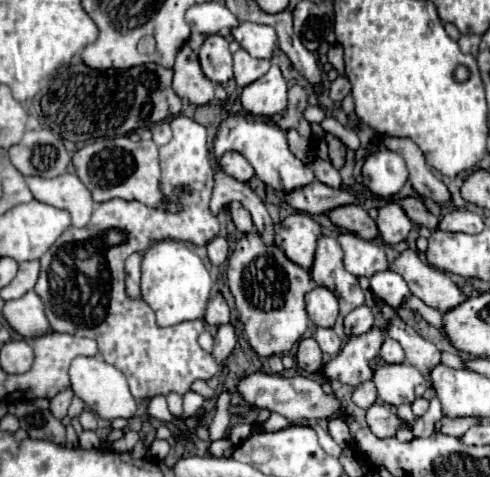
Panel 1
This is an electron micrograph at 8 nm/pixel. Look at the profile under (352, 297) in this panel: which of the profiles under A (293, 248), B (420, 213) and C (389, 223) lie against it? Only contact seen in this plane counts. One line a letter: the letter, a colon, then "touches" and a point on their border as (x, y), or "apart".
A: touches (315, 252)
B: apart
C: apart

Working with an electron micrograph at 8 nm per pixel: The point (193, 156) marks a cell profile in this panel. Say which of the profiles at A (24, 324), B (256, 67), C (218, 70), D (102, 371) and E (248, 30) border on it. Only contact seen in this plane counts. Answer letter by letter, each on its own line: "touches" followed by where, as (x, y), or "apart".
A: touches (43, 308)
B: apart
C: apart
D: touches (123, 375)
E: apart

